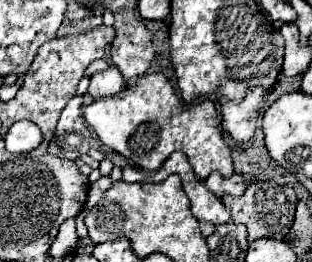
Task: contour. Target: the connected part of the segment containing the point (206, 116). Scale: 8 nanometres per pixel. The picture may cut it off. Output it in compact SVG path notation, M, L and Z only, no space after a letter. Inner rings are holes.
M162 72L144 74L136 84L126 86L122 92L94 100L84 106L84 118L108 148L130 158L142 170L158 170L172 152L180 150L188 156L194 174L200 180L208 178L214 170L226 178L234 174L230 148L220 134L214 102L208 98L184 102Z

